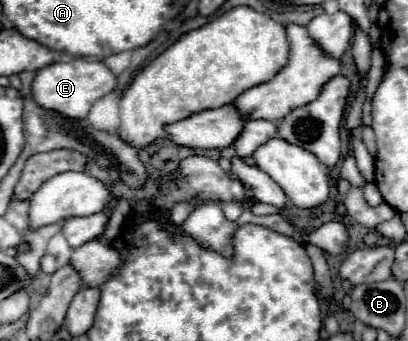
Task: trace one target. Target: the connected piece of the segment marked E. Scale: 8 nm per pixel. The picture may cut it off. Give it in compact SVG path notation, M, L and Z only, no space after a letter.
M71 59L47 65L35 73L31 85L31 97L39 107L53 109L69 119L85 119L89 109L95 101L105 97L115 89L115 75L103 61L85 61L85 59Z

